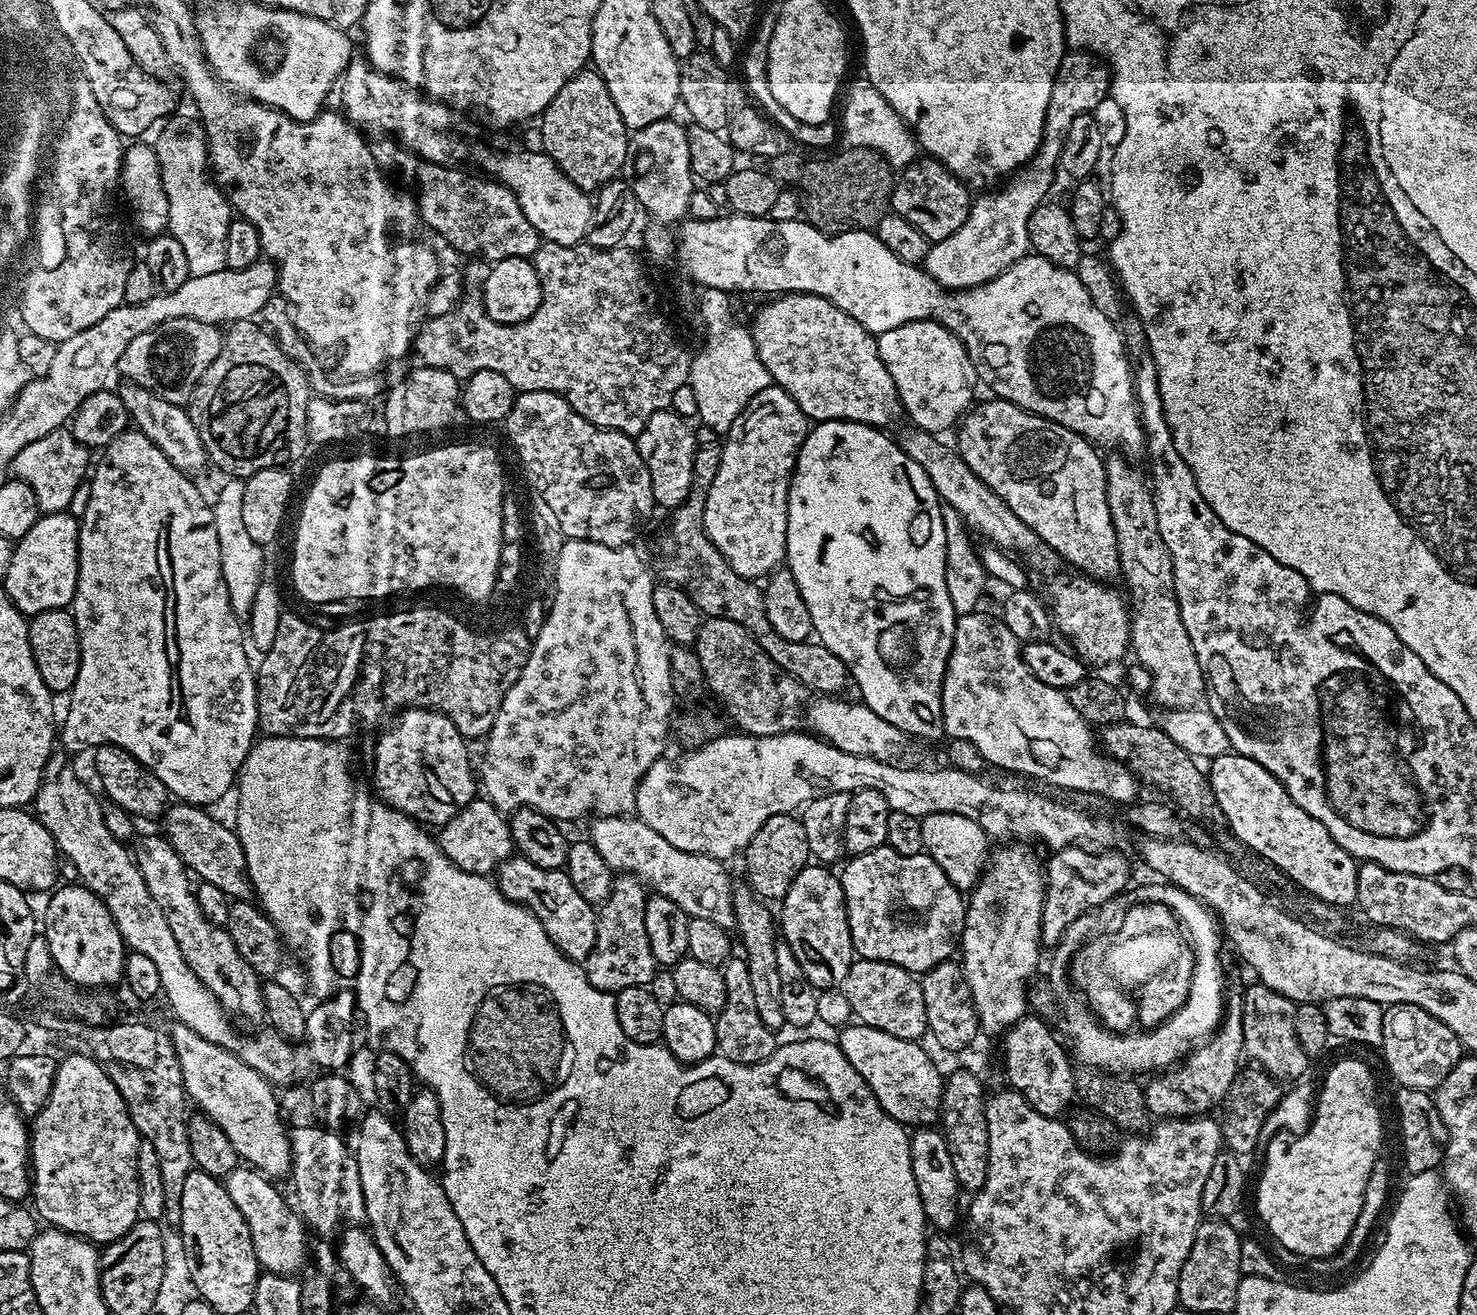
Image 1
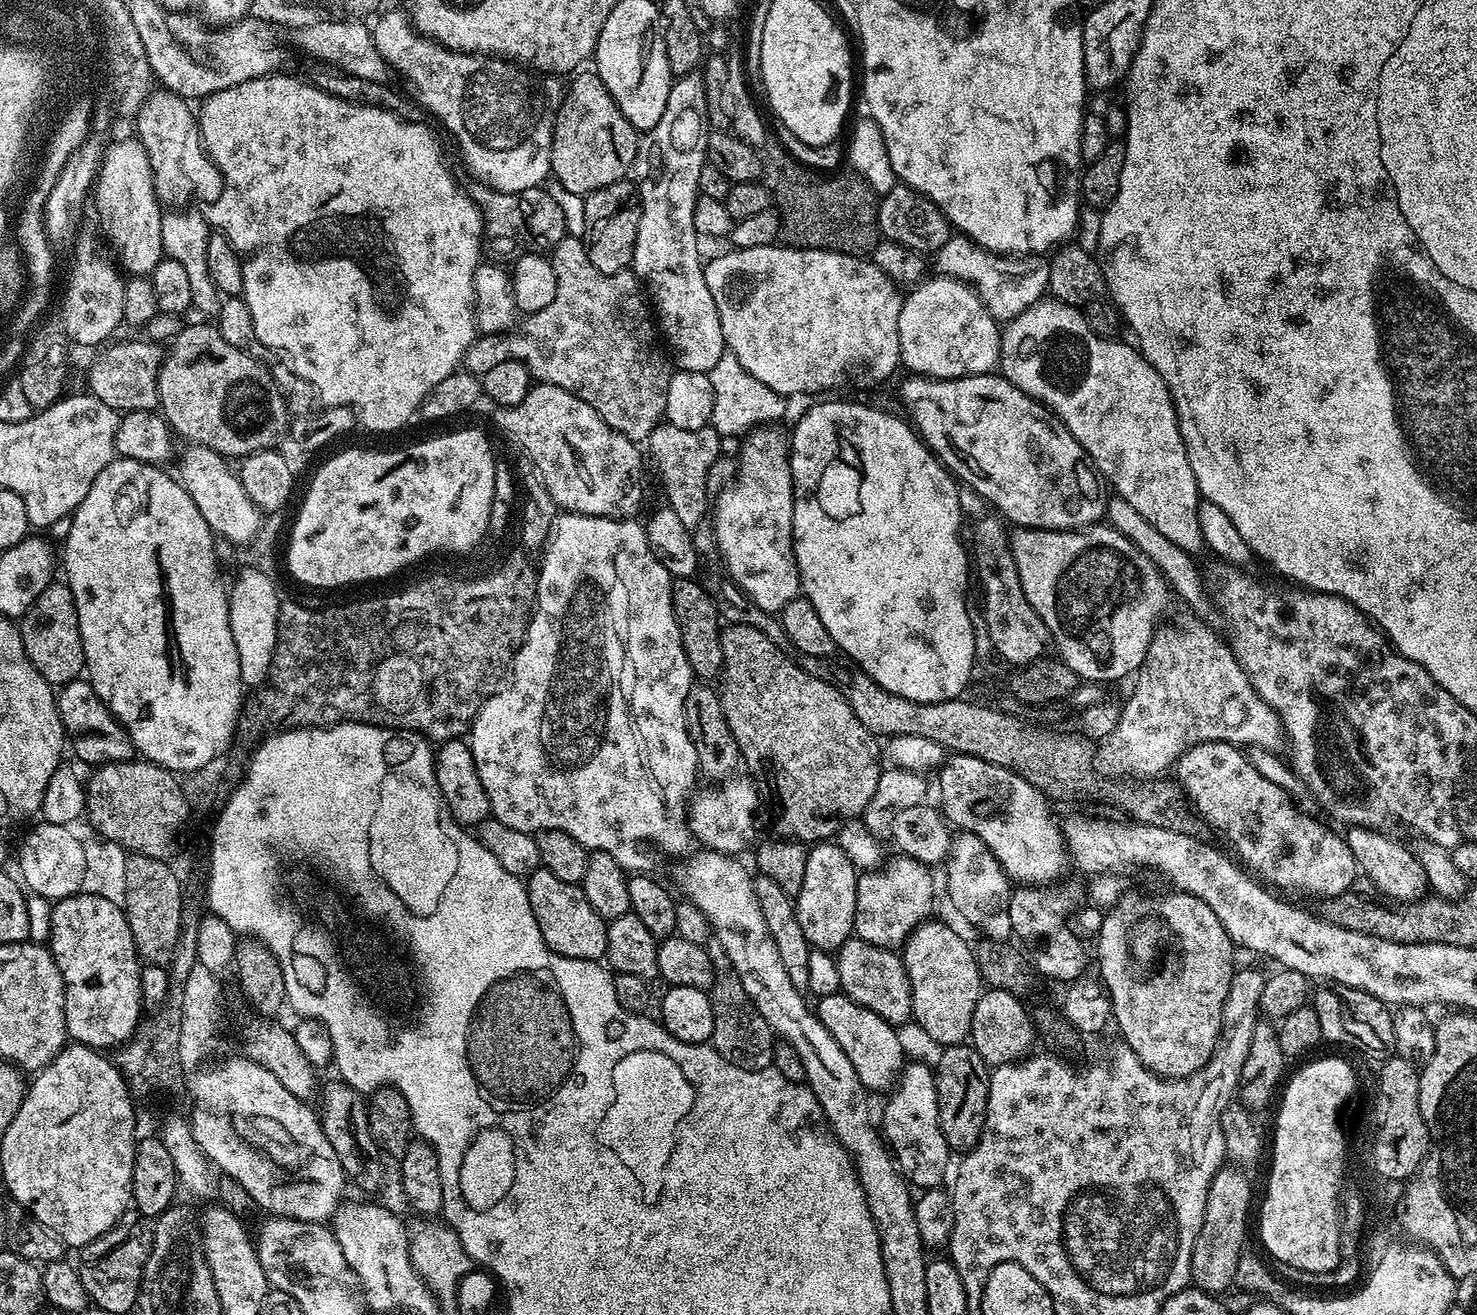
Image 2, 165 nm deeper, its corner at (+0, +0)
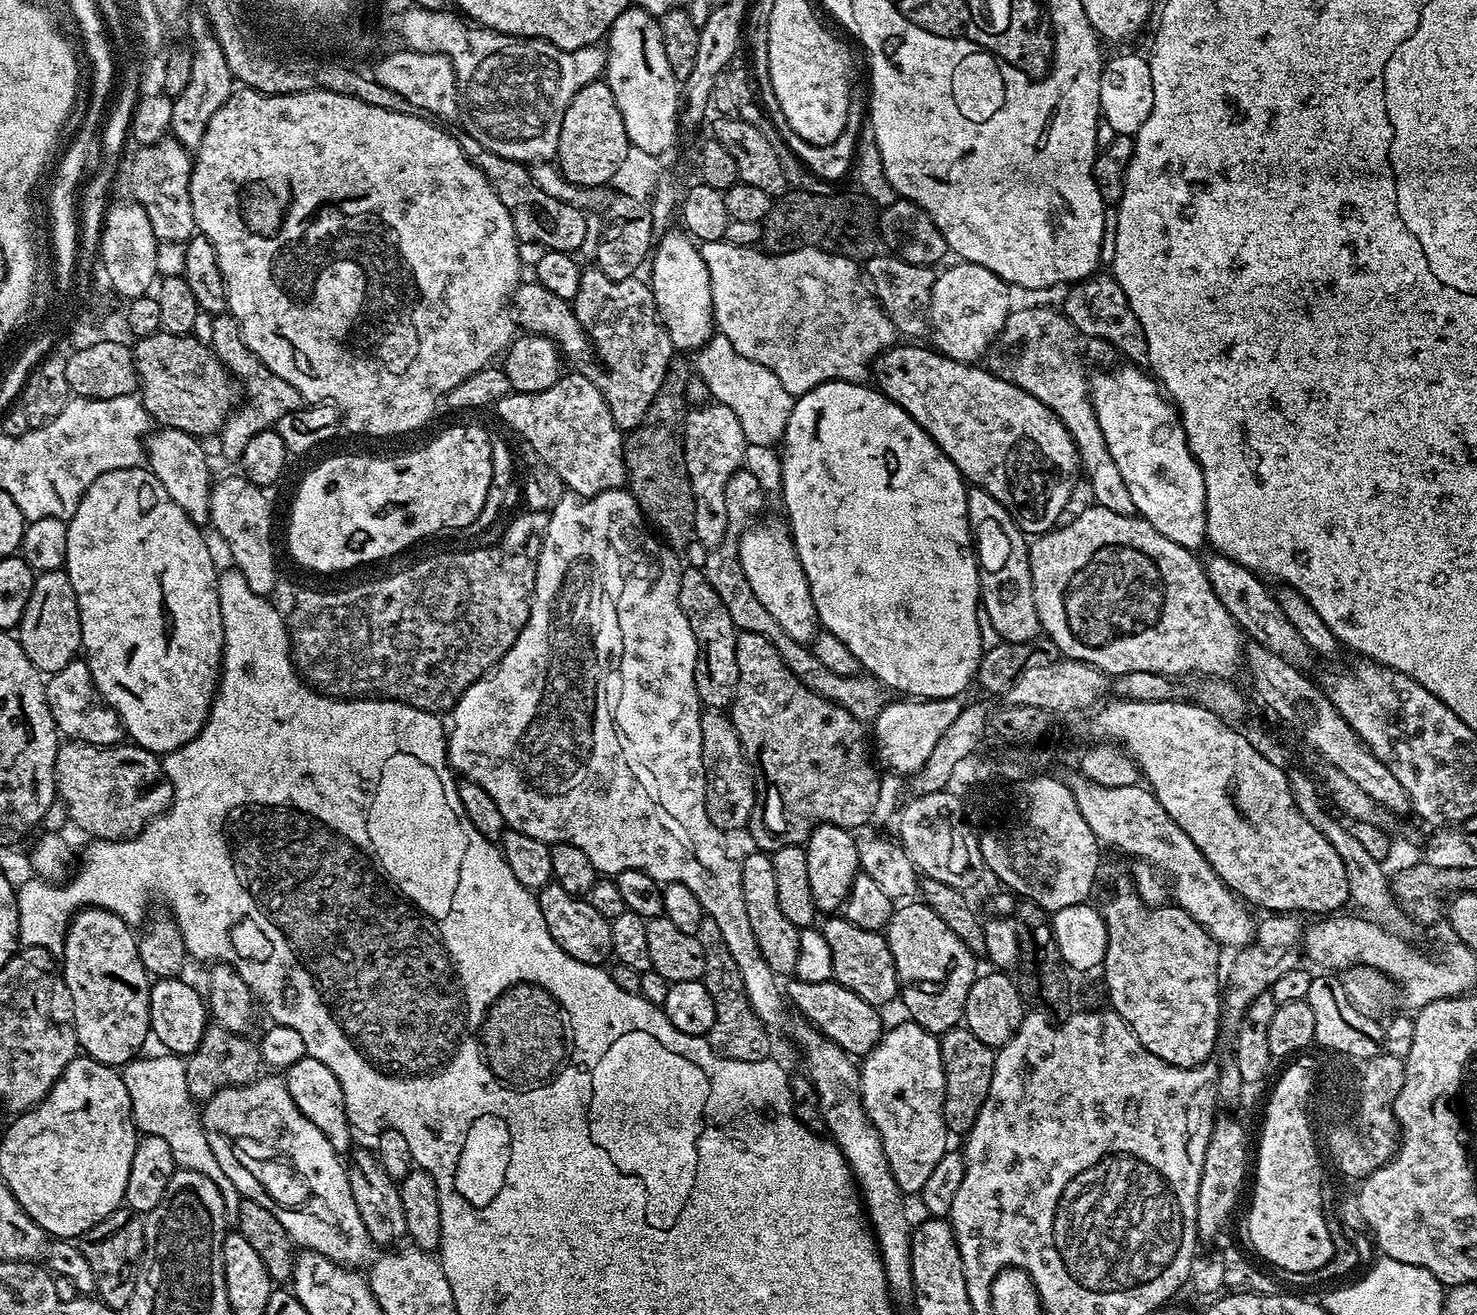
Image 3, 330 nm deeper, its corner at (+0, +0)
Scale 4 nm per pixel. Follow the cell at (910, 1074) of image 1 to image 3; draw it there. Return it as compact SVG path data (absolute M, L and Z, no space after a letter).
M792 978L787 984L786 996L791 1007L793 1004L804 1015L805 1021L833 1040L849 1056L863 1058L880 1043L882 1027L877 1005L867 1004L862 998L858 998L858 994L846 990L833 979L811 984Z

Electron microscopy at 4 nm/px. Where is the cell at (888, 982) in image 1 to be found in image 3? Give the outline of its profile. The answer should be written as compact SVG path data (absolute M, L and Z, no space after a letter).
M828 918L822 924L826 942L830 945L830 955L834 962L832 979L846 990L858 994L867 1004L882 1005L898 996L900 979L896 973L894 954L890 954L888 937L883 931L862 930L854 922L843 918Z

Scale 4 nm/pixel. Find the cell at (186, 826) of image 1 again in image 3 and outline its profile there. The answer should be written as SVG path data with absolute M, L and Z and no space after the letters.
M79 742L61 743L56 752L56 790L68 808L69 821L96 840L130 840L172 805L172 783L164 772L161 757L135 742L121 742L110 748Z

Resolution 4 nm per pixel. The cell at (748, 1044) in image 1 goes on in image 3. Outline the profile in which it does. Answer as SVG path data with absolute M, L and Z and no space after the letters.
M704 919L698 933L702 942L702 954L706 954L706 970L703 982L710 998L714 1001L714 1026L710 1026L706 1037L708 1044L716 1056L734 1062L758 1062L769 1059L772 1040L769 1029L750 1006L750 998L746 994L746 986L742 982L742 974L738 962L730 955L726 941L722 939L722 930L718 930L718 922Z

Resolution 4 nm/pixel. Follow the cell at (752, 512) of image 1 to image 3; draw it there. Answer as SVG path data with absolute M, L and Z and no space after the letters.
M783 519L772 520L761 528L746 529L738 537L737 554L746 582L750 582L750 590L754 590L754 598L766 606L774 622L778 622L794 642L808 644L818 628L816 607L787 523Z

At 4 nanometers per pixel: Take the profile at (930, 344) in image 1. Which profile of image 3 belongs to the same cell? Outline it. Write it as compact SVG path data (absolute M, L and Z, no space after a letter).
M969 260L955 262L935 273L926 305L931 347L943 356L961 362L976 362L993 347L1008 321L1009 285L998 274Z

